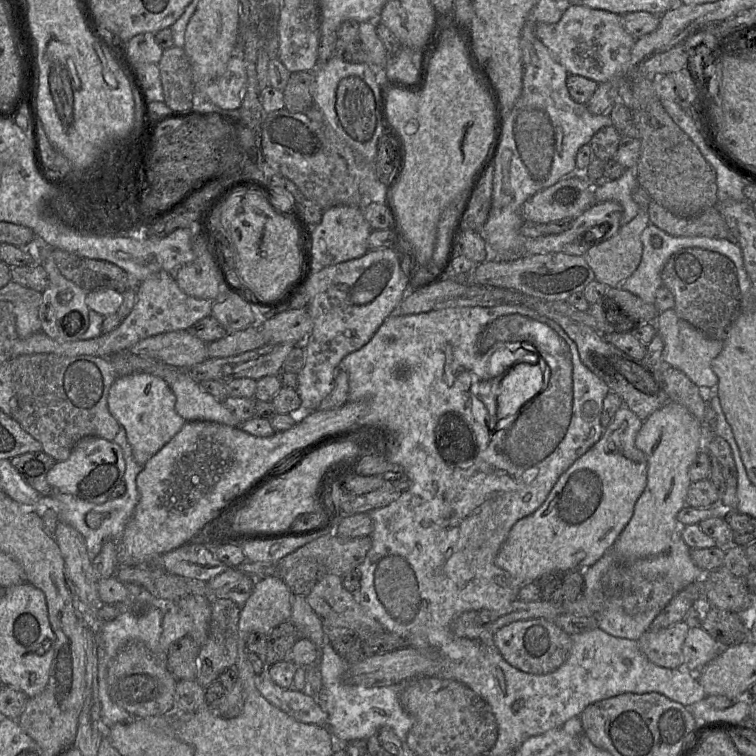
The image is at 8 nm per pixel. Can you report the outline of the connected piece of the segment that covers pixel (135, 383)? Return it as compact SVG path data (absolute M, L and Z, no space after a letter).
M133 373L119 377L111 386L108 408L120 426L126 430L127 439L135 461L143 467L186 424L175 410L176 397L161 378L148 373Z

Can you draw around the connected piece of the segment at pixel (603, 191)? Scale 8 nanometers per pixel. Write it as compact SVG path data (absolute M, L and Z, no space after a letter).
M633 166L626 169L618 179L604 179L594 185L594 203L615 201L622 206L622 225L632 221L639 211L638 204L633 200L633 192L640 186L637 176L638 170Z

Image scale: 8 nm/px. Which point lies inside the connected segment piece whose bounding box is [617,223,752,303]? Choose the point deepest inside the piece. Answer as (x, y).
(658, 246)

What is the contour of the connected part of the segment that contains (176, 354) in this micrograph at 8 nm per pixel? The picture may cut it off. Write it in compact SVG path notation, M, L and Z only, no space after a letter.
M179 330L143 339L127 351L185 369L207 360L207 347L208 344L189 331Z

